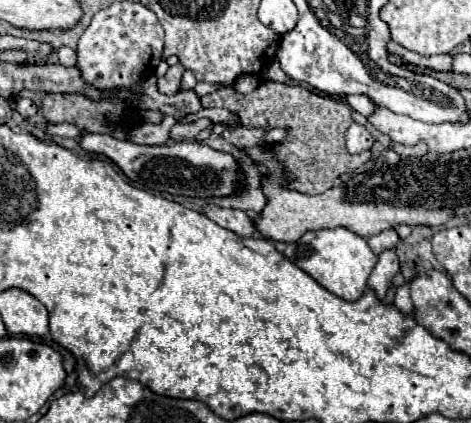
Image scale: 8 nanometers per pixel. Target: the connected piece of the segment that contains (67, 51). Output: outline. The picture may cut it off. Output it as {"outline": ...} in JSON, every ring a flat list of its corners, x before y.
{"outline":[[60,47,60,49,58,49,58,61,60,61,62,65,66,65,66,67,76,65,76,51,70,49,70,47]]}

